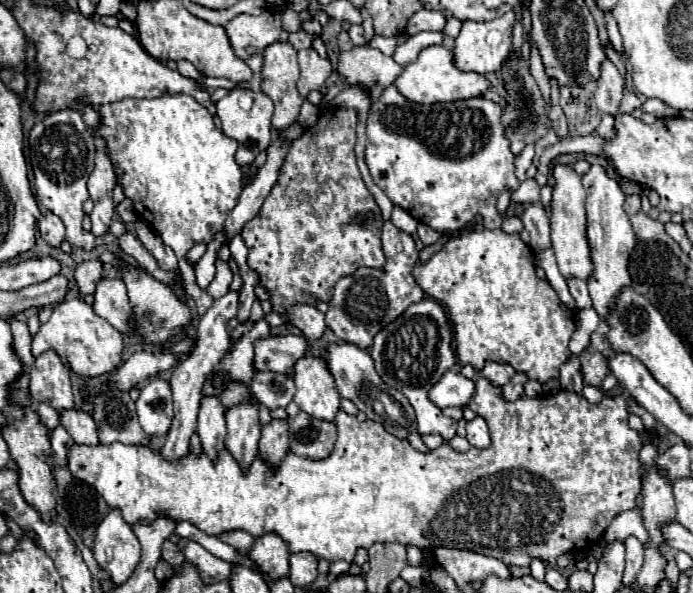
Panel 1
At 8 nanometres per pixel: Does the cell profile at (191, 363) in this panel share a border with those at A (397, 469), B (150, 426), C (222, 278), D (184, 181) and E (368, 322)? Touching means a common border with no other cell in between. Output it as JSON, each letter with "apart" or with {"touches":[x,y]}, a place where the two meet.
{"A":{"touches":[172,460]},"B":{"touches":[173,406]},"C":{"touches":[222,295]},"D":{"touches":[208,308]},"E":"apart"}

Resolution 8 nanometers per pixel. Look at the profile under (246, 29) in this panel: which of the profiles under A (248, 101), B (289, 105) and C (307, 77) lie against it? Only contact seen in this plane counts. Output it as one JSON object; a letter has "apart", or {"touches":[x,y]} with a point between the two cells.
{"A":"apart","B":{"touches":[268,45]},"C":"apart"}

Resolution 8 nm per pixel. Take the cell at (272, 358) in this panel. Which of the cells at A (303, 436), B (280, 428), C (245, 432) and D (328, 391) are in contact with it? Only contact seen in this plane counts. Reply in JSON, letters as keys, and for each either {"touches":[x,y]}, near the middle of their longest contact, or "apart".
{"A":"apart","B":"apart","C":"apart","D":{"touches":[296,363]}}

